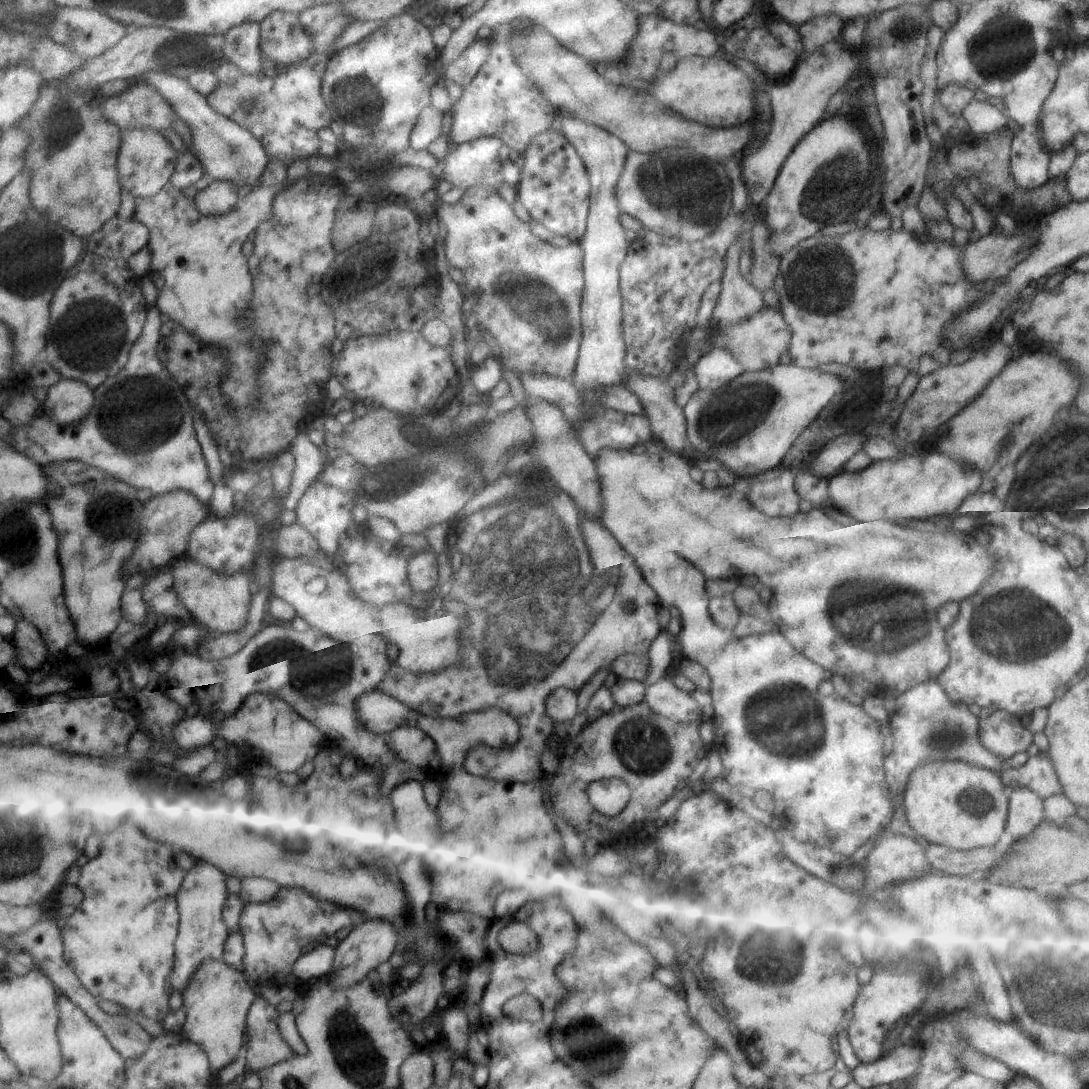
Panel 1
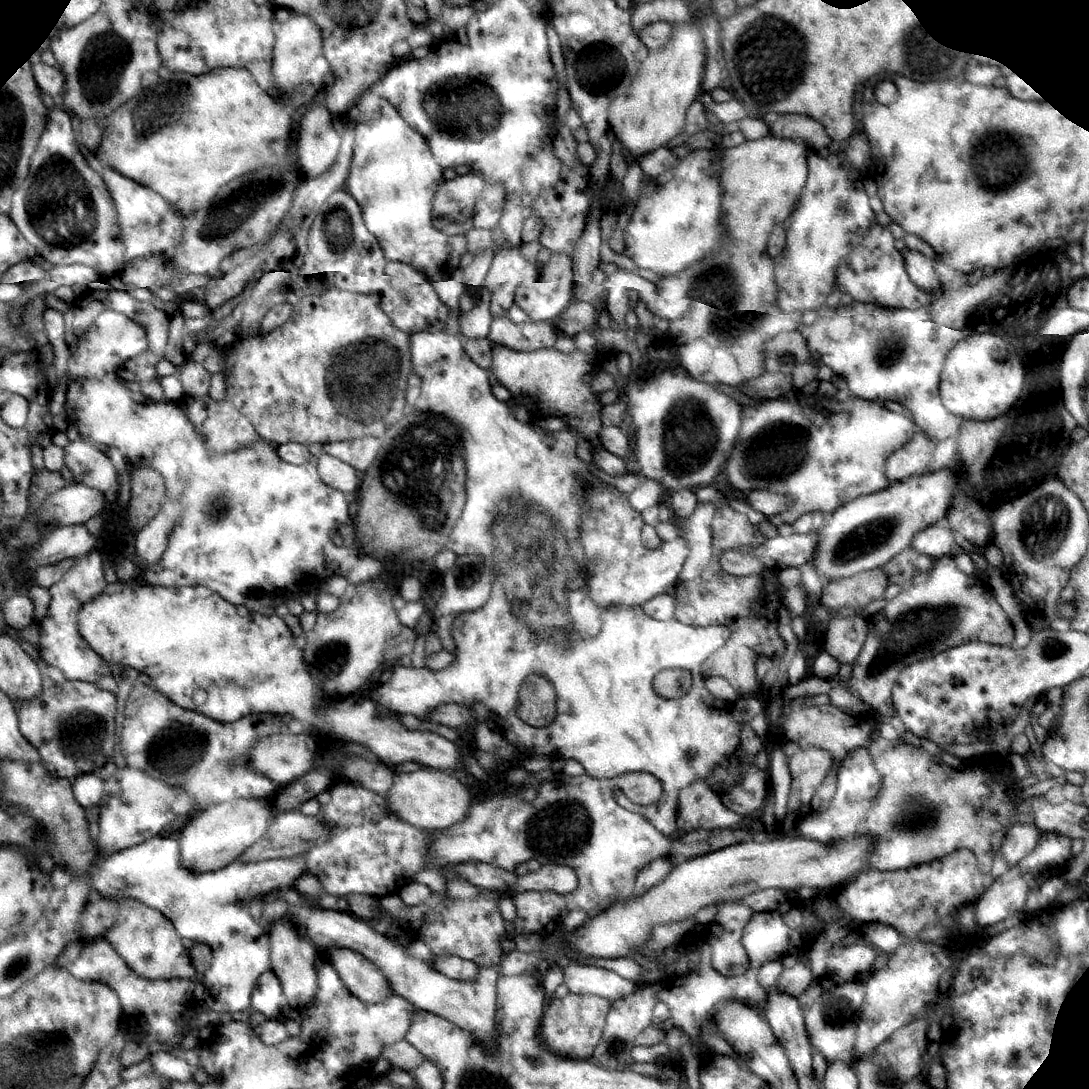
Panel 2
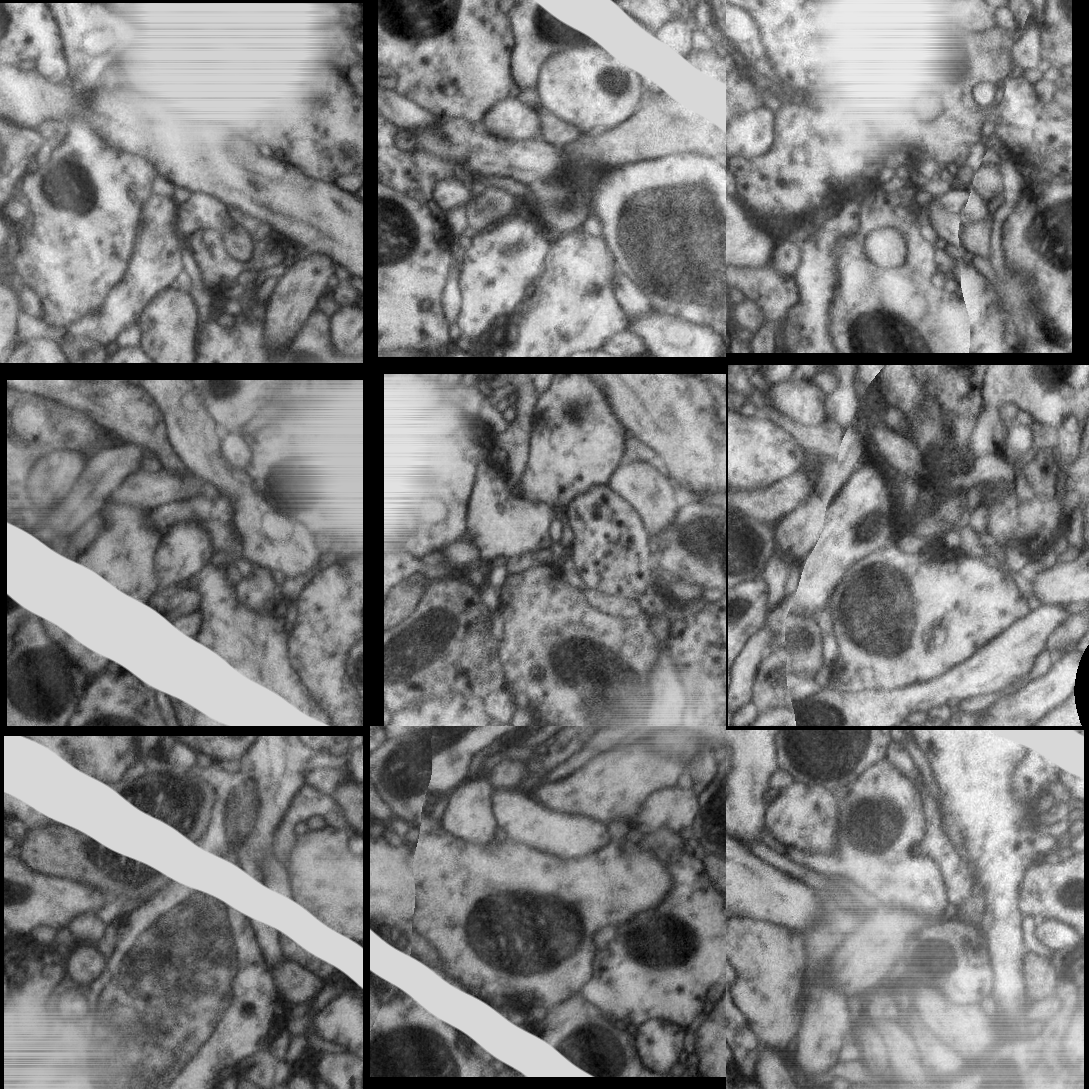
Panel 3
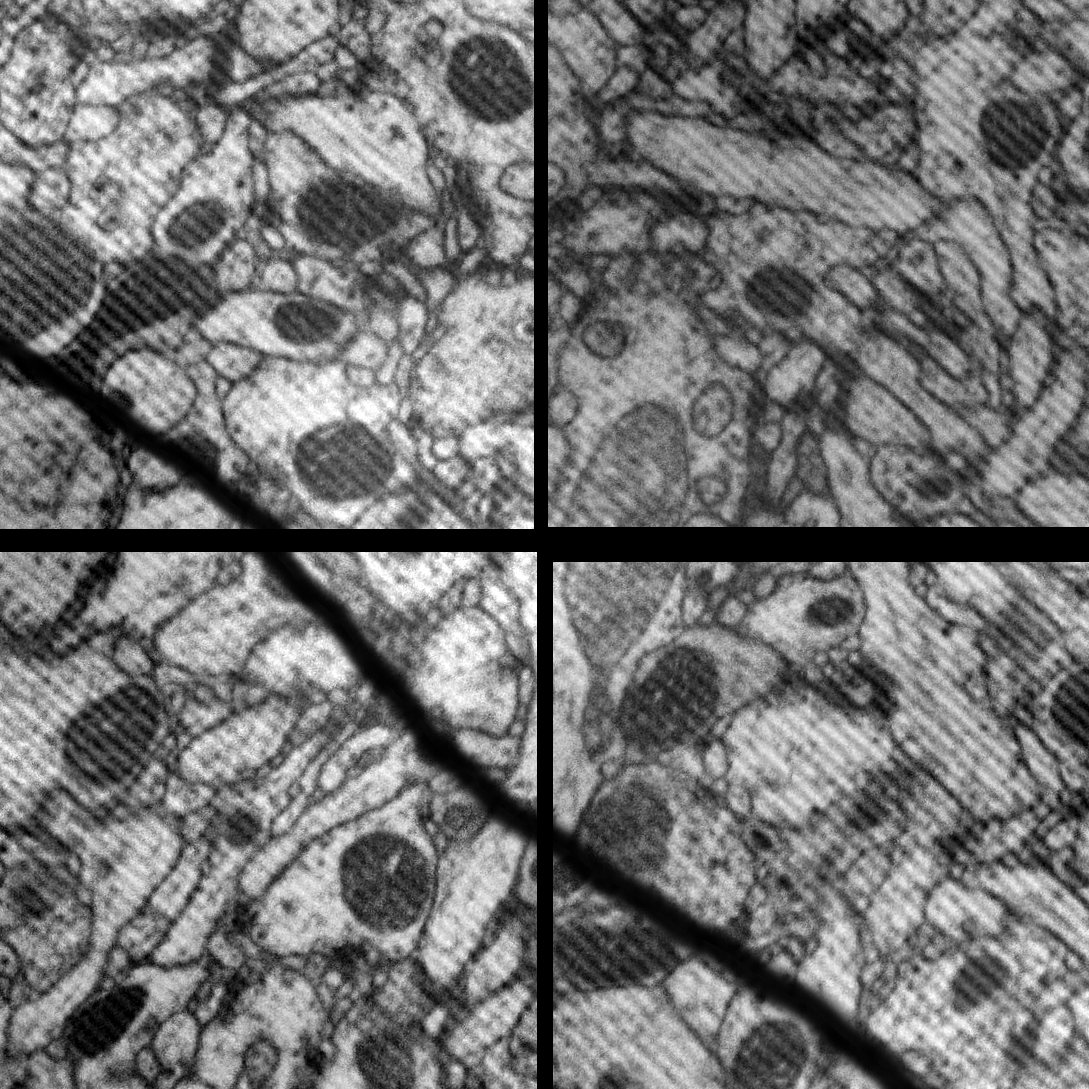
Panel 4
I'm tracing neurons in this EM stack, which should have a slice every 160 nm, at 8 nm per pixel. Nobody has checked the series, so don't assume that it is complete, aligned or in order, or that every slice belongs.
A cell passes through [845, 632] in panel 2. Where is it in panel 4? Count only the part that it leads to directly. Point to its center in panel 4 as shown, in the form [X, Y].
[426, 249]

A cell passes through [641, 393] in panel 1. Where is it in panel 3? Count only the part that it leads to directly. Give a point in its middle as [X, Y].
[350, 796]

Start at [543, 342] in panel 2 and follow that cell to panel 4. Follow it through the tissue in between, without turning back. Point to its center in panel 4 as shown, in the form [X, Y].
[474, 747]

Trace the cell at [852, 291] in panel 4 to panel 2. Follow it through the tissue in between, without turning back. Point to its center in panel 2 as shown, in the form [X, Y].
[560, 878]

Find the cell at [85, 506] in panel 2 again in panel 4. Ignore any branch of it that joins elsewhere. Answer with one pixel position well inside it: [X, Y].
[959, 914]

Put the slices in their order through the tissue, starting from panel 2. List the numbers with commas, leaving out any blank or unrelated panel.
2, 4, 3, 1

